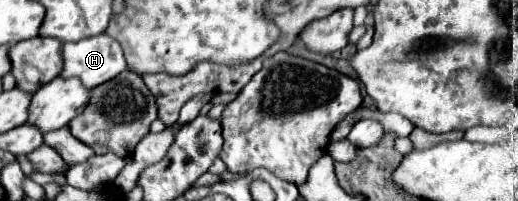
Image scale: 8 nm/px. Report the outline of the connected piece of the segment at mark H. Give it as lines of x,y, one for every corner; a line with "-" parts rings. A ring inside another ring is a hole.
101,33
95,37
87,37
77,43
63,43
63,77
79,77
87,89
93,89
127,69
127,61
123,49
115,39

